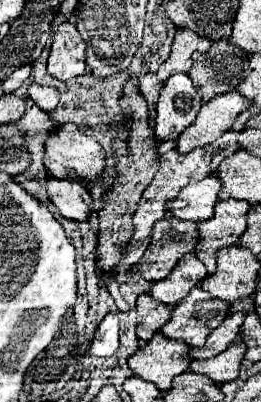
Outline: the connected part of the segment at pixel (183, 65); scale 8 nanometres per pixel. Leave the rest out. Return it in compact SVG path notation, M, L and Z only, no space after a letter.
M176 29L170 55L160 65L156 77L160 81L166 81L174 73L188 73L188 69L192 67L192 59L190 59L192 53L194 51L206 53L208 49L210 49L210 41L206 37L196 37L192 29Z

